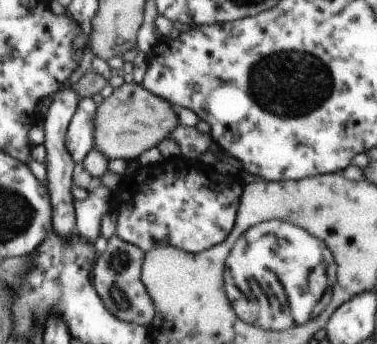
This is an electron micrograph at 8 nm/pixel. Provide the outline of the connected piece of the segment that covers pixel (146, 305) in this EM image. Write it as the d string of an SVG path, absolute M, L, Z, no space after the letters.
M114 234L109 240L106 240L106 248L99 253L92 272L95 292L99 295L105 310L120 321L139 325L143 328L155 316L151 297L147 294L146 287L141 281L144 258L145 253L142 249L127 243Z

